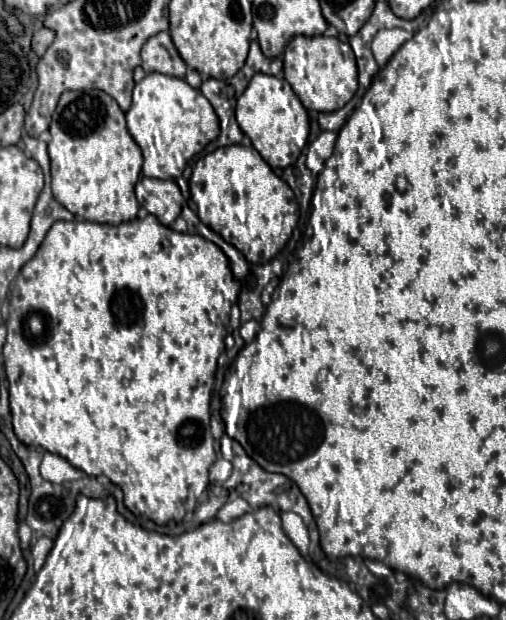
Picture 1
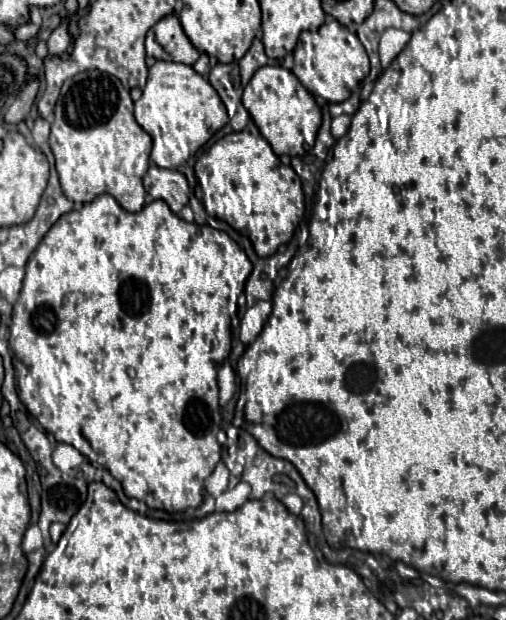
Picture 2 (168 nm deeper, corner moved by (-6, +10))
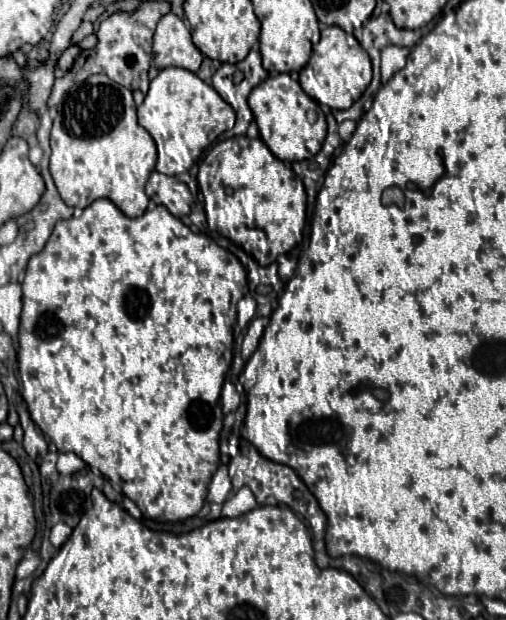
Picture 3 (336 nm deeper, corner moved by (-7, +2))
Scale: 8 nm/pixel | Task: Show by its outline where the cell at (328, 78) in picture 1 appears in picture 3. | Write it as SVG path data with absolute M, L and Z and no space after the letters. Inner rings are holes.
M327 26L321 30L321 40L313 46L311 60L299 72L299 84L305 94L315 102L325 104L333 110L347 110L355 100L361 98L363 90L371 82L371 60L361 44L339 26Z

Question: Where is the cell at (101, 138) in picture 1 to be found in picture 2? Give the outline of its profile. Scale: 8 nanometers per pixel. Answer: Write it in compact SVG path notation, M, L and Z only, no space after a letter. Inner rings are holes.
M88 70L62 84L49 145L68 200L86 204L100 194L112 194L124 210L142 210L146 200L142 178L150 166L152 138L134 120L130 92L116 76Z

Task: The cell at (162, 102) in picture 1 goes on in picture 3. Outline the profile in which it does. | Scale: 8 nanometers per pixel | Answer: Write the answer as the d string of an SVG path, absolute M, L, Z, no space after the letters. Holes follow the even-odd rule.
M181 68L161 70L149 86L143 104L137 108L139 124L153 136L157 144L157 172L177 176L187 172L201 152L227 130L227 118L235 116L233 108L205 84L197 74Z

